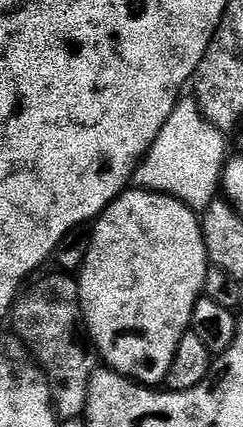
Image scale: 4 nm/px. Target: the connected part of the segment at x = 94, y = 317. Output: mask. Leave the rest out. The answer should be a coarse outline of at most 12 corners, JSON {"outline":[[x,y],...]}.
{"outline":[[122,192],[76,273],[97,356],[161,386],[211,267],[174,197]]}

